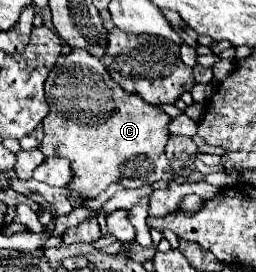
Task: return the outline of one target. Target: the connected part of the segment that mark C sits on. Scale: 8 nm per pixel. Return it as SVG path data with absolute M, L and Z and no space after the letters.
M71 49L67 55L61 55L51 69L51 77L45 81L45 97L49 103L49 115L43 119L43 139L39 151L45 157L67 157L71 161L71 171L75 179L69 183L71 195L81 199L95 199L111 183L121 183L127 189L137 189L141 185L151 185L155 181L179 181L185 183L185 177L179 177L171 171L171 165L165 157L165 143L169 139L167 121L159 107L145 103L141 97L135 97L123 91L107 73L103 63L89 55L87 51Z

